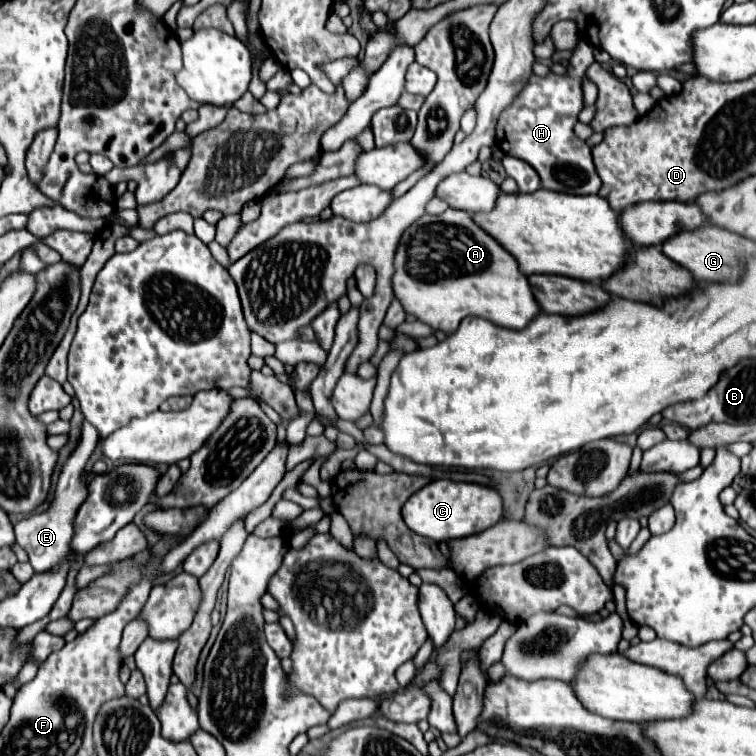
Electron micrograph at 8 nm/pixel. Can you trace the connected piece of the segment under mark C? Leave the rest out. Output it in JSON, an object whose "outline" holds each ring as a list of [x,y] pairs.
{"outline":[[[433,480],[423,490],[417,490],[403,506],[405,524],[419,536],[427,536],[435,542],[445,542],[449,538],[465,538],[495,526],[503,516],[501,494],[483,484],[473,482],[453,482],[453,480]]]}

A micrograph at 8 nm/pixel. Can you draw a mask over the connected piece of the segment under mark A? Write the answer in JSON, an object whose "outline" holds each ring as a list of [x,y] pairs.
{"outline":[[[449,208],[439,216],[425,214],[403,232],[403,238],[399,240],[395,252],[395,272],[391,276],[391,288],[393,296],[399,298],[407,314],[413,314],[417,320],[445,334],[455,332],[465,316],[479,316],[503,328],[521,330],[531,322],[531,318],[535,318],[535,314],[539,314],[539,306],[533,298],[527,276],[519,272],[517,260],[507,250],[503,250],[487,232],[483,232],[471,220],[469,212],[455,208]]]}

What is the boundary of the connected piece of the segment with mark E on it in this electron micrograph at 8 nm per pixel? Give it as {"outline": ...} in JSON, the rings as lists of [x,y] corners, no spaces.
{"outline":[[[85,422],[83,424],[83,432],[81,432],[81,442],[79,446],[75,448],[75,452],[69,456],[69,460],[65,462],[63,466],[63,472],[57,480],[57,488],[55,488],[55,500],[53,504],[49,506],[49,510],[45,510],[43,514],[33,514],[29,518],[23,518],[15,524],[15,542],[27,552],[29,556],[29,562],[31,566],[35,568],[35,572],[47,572],[47,570],[53,570],[57,568],[67,552],[71,550],[69,542],[71,542],[71,536],[73,536],[73,518],[75,518],[75,512],[77,508],[81,506],[81,502],[85,500],[87,496],[87,488],[83,488],[81,484],[81,472],[85,470],[85,464],[87,464],[87,458],[91,456],[91,452],[95,450],[95,444],[97,444],[97,430]]]}

